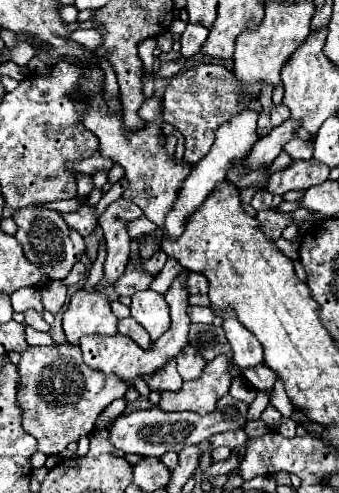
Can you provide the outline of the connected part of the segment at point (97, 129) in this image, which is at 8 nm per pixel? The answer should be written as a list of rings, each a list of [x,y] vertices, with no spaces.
[[[81,78],[79,84],[81,84],[81,90],[87,94],[87,98],[91,102],[91,108],[83,116],[85,128],[89,128],[99,138],[101,154],[125,168],[125,178],[129,180],[129,190],[137,198],[135,204],[145,212],[145,216],[149,220],[153,220],[157,226],[163,226],[165,214],[167,214],[167,210],[171,210],[173,200],[177,198],[179,186],[185,180],[185,176],[189,174],[189,170],[191,170],[191,164],[187,164],[187,162],[177,164],[175,158],[167,156],[165,140],[163,142],[159,140],[159,134],[161,134],[159,124],[147,124],[139,132],[129,132],[123,126],[123,116],[113,114],[107,108],[107,104],[103,100],[103,88],[101,86],[93,84],[87,78]]]

